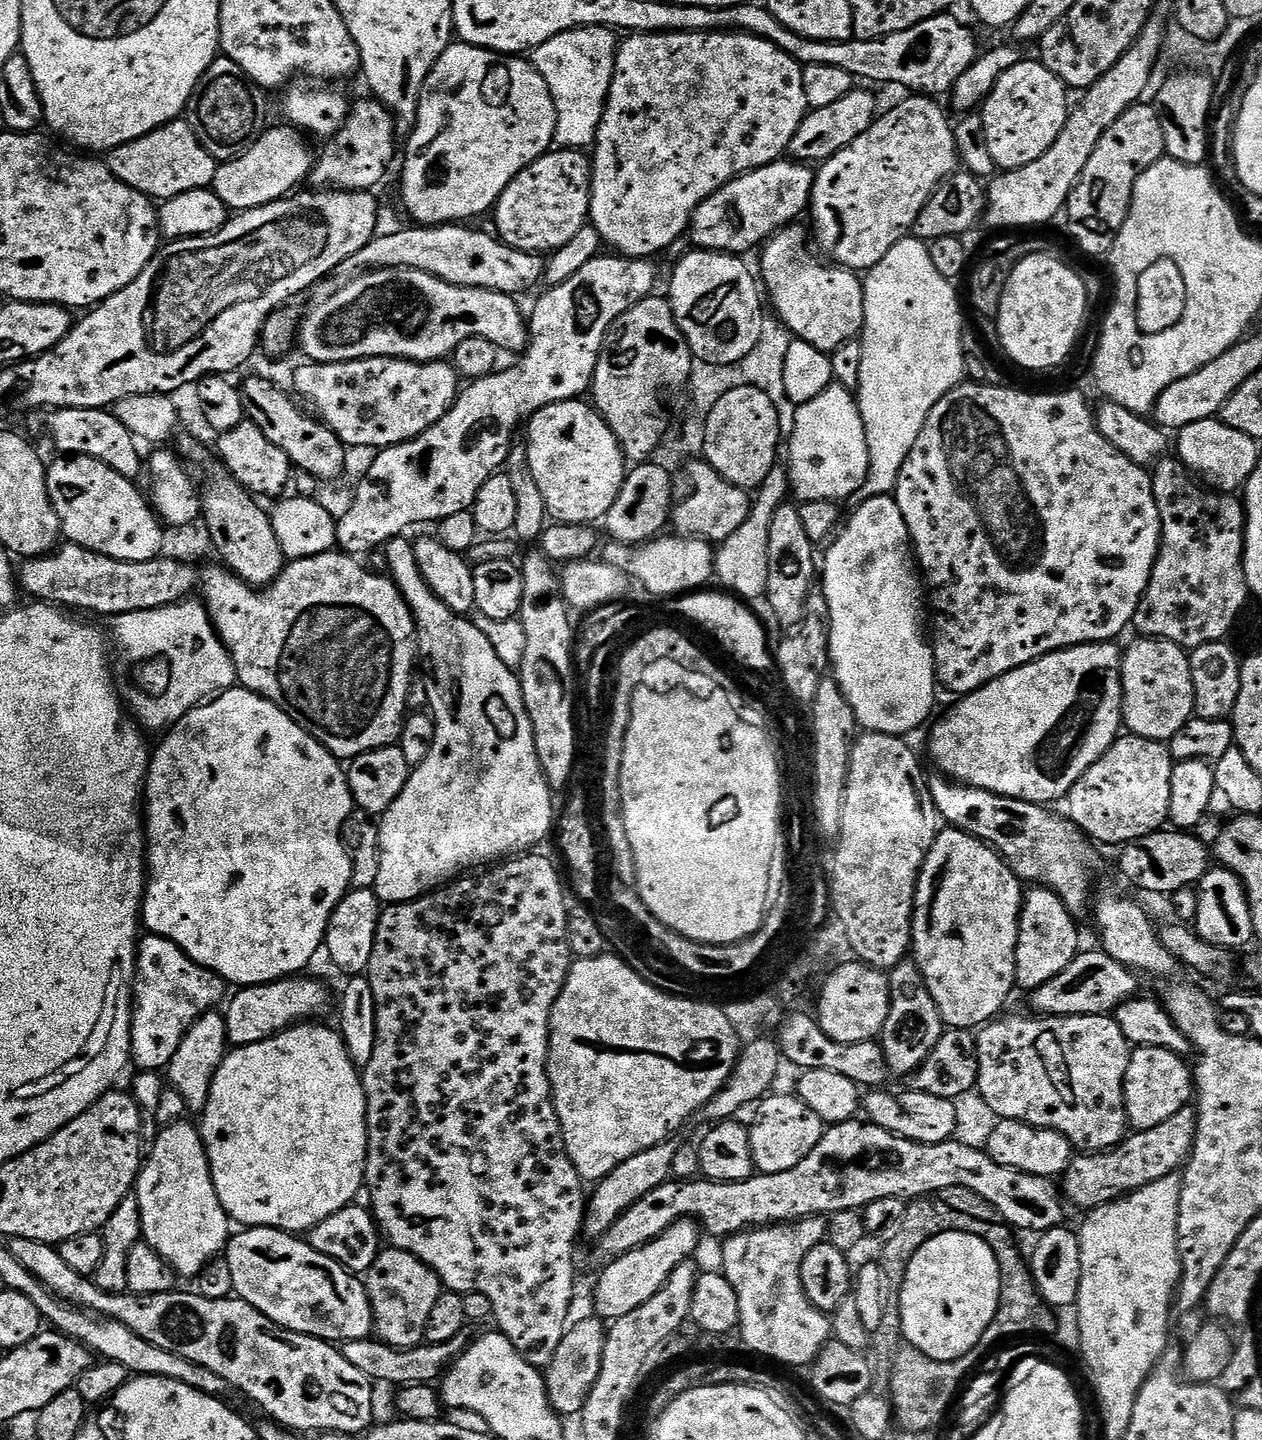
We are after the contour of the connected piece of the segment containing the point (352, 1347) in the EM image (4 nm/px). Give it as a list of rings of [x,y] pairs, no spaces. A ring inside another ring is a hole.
[[[461,1334],[445,1344],[425,1342],[416,1348],[394,1348],[378,1338],[369,1337],[360,1341],[345,1342],[340,1349],[346,1360],[366,1374],[369,1380],[378,1384],[396,1384],[397,1389],[402,1389],[415,1384],[435,1385],[452,1361],[462,1355],[468,1347],[470,1340],[466,1337],[467,1335]]]

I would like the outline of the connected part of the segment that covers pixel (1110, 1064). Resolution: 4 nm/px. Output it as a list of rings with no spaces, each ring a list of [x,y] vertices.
[[[1111,1015],[1107,1016],[1042,1016],[1027,1020],[1024,1016],[1012,1016],[1009,1020],[997,1018],[981,1027],[976,1036],[976,1049],[978,1050],[978,1078],[976,1088],[980,1096],[986,1098],[990,1110],[1000,1120],[1017,1120],[1023,1124],[1029,1124],[1035,1128],[1049,1128],[1058,1134],[1062,1134],[1072,1143],[1073,1149],[1085,1152],[1109,1152],[1117,1148],[1123,1142],[1124,1137],[1129,1135],[1130,1125],[1128,1111],[1124,1108],[1124,1079],[1128,1063],[1132,1057],[1132,1048],[1128,1039],[1122,1034],[1118,1022]]]

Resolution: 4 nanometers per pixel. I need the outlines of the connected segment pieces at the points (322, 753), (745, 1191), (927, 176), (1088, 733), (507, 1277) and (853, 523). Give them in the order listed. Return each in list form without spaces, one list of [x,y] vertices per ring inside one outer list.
[[[239,686],[230,688],[227,692],[219,693],[215,698],[209,699],[198,708],[191,708],[179,722],[172,725],[170,731],[165,736],[168,737],[157,748],[155,745],[154,751],[151,753],[148,761],[148,778],[144,785],[144,794],[142,797],[143,803],[146,805],[146,871],[148,873],[148,882],[142,905],[143,927],[153,936],[161,936],[177,944],[195,964],[200,964],[203,968],[217,972],[229,985],[247,986],[250,984],[269,984],[275,980],[286,980],[303,973],[307,969],[304,967],[315,958],[316,951],[319,948],[321,951],[333,910],[340,905],[342,898],[347,896],[352,888],[352,858],[346,844],[344,849],[344,844],[340,841],[340,832],[342,836],[354,812],[354,801],[352,799],[352,791],[348,785],[348,774],[345,765],[337,757],[333,756],[332,753],[326,751],[305,728],[298,726],[298,722],[294,722],[281,708],[274,706],[274,702],[270,702],[266,698],[254,694],[248,688]]]
[[[857,1118],[845,1124],[833,1124],[825,1131],[824,1137],[794,1166],[794,1170],[782,1170],[782,1174],[757,1174],[742,1182],[722,1182],[707,1178],[695,1178],[681,1182],[669,1179],[667,1184],[658,1186],[658,1190],[650,1190],[646,1198],[642,1198],[626,1212],[600,1240],[595,1241],[596,1256],[603,1262],[611,1262],[619,1256],[638,1250],[643,1244],[649,1244],[658,1238],[670,1226],[679,1220],[695,1220],[705,1233],[719,1238],[736,1235],[737,1232],[749,1228],[763,1228],[769,1224],[786,1224],[804,1220],[807,1216],[821,1218],[831,1217],[833,1212],[855,1208],[862,1210],[870,1202],[878,1202],[878,1198],[928,1198],[938,1194],[950,1186],[966,1186],[966,1190],[974,1190],[974,1194],[982,1194],[998,1214],[1002,1214],[1004,1223],[1021,1233],[1039,1234],[1049,1232],[1051,1228],[1061,1227],[1065,1223],[1064,1208],[1066,1201],[1055,1179],[1047,1176],[1035,1176],[1019,1172],[1006,1166],[998,1166],[994,1158],[990,1158],[984,1148],[966,1146],[955,1138],[937,1144],[919,1144],[896,1136],[879,1128],[877,1124],[865,1122]]]
[[[912,94],[907,98],[909,100],[904,100],[901,104],[894,105],[885,116],[884,113],[877,115],[876,121],[862,134],[858,134],[858,138],[854,138],[854,142],[850,142],[850,146],[838,150],[838,154],[834,154],[829,160],[823,161],[816,172],[816,181],[812,187],[812,202],[810,205],[810,217],[812,216],[813,224],[811,224],[811,227],[814,229],[815,243],[816,240],[820,243],[821,249],[819,248],[819,251],[823,253],[831,263],[842,268],[848,268],[850,271],[857,274],[867,273],[868,269],[878,266],[878,262],[882,262],[882,258],[886,258],[886,254],[890,254],[890,246],[894,246],[912,232],[912,227],[918,218],[918,214],[922,210],[922,206],[926,206],[926,202],[934,194],[934,190],[939,184],[942,183],[943,180],[948,179],[958,168],[956,158],[956,134],[953,121],[951,119],[948,121],[949,113],[947,111],[944,113],[943,110],[936,105],[939,103],[931,96]]]
[[[1105,642],[1102,644],[1079,644],[1073,648],[1063,648],[1060,652],[1051,652],[1049,656],[1038,658],[1018,670],[1010,670],[994,682],[974,690],[969,696],[959,697],[956,705],[937,722],[931,725],[932,733],[928,736],[928,752],[932,755],[932,760],[937,764],[939,771],[947,776],[949,780],[954,780],[958,784],[965,784],[971,788],[981,788],[990,790],[999,796],[1009,796],[1015,800],[1025,800],[1031,804],[1051,805],[1051,800],[1063,801],[1067,797],[1068,791],[1106,754],[1106,750],[1115,742],[1122,732],[1122,705],[1124,703],[1124,687],[1120,681],[1120,661],[1122,659],[1121,645],[1116,642]]]
[[[524,854],[519,858],[512,858],[507,862],[497,863],[495,866],[484,870],[489,870],[489,872],[481,871],[479,874],[472,874],[467,878],[457,879],[455,882],[449,883],[437,891],[429,892],[427,896],[420,896],[417,900],[408,900],[405,904],[389,904],[381,911],[380,921],[378,922],[378,934],[374,938],[374,954],[370,954],[370,962],[368,963],[368,971],[366,973],[370,982],[370,990],[374,990],[378,1022],[376,1023],[374,1058],[370,1058],[370,1062],[362,1069],[364,1093],[366,1094],[366,1110],[368,1111],[368,1165],[364,1171],[364,1183],[366,1185],[366,1196],[368,1192],[369,1198],[372,1199],[370,1211],[378,1225],[379,1231],[386,1237],[387,1243],[393,1248],[401,1248],[403,1252],[414,1254],[428,1268],[433,1268],[441,1285],[447,1291],[459,1292],[461,1294],[466,1292],[486,1294],[486,1298],[490,1298],[492,1303],[495,1327],[503,1332],[506,1338],[510,1338],[510,1342],[526,1359],[532,1361],[537,1366],[544,1366],[547,1365],[549,1360],[554,1358],[564,1333],[570,1327],[568,1311],[572,1308],[572,1295],[576,1292],[576,1260],[572,1255],[576,1252],[576,1239],[581,1239],[584,1226],[586,1181],[580,1177],[578,1170],[574,1170],[574,1162],[570,1162],[570,1158],[566,1154],[566,1146],[562,1138],[556,1107],[552,1101],[552,1087],[548,1077],[550,1018],[554,1010],[554,1002],[558,999],[564,984],[568,981],[568,970],[574,963],[574,955],[568,942],[570,909],[568,910],[568,900],[564,897],[566,884],[565,881],[564,884],[560,881],[559,870],[546,857],[532,855],[536,854]]]
[[[882,494],[866,499],[839,529],[838,535],[827,545],[828,553],[822,558],[822,576],[824,572],[824,589],[822,595],[828,603],[828,658],[834,679],[846,702],[856,715],[856,723],[864,732],[877,732],[887,736],[907,737],[907,732],[912,732],[915,728],[920,728],[924,723],[929,723],[928,715],[932,712],[932,707],[936,704],[936,692],[938,693],[938,681],[936,678],[936,656],[932,652],[929,637],[924,637],[924,612],[926,616],[926,584],[922,579],[922,573],[918,567],[918,561],[914,555],[912,541],[908,538],[908,527],[906,518],[902,516],[896,499],[893,495]]]

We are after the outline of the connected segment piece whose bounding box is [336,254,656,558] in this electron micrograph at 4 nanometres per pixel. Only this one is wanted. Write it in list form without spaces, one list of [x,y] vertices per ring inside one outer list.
[[[619,254],[596,256],[574,278],[553,284],[548,293],[530,312],[530,343],[523,353],[521,364],[505,372],[493,371],[490,376],[473,380],[461,391],[452,408],[430,429],[413,440],[404,441],[375,453],[364,481],[354,488],[353,504],[345,515],[336,521],[336,542],[341,552],[364,558],[367,552],[383,549],[395,536],[405,535],[415,524],[432,524],[450,518],[450,514],[467,512],[478,498],[478,490],[486,486],[490,477],[507,465],[508,455],[517,439],[516,427],[527,421],[535,412],[559,400],[583,397],[592,387],[594,370],[598,366],[600,351],[610,326],[626,310],[630,310],[647,296],[653,295],[656,268],[651,259],[629,258]]]

